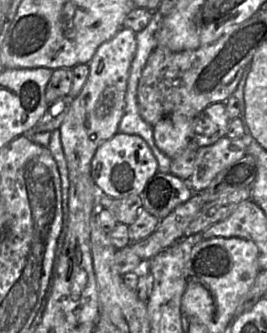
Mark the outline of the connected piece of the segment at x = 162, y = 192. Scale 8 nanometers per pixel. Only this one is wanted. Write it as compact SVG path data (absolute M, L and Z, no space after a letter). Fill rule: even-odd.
M157 172L141 193L143 208L159 220L169 215L178 205L196 193L189 187L188 180L169 173Z

